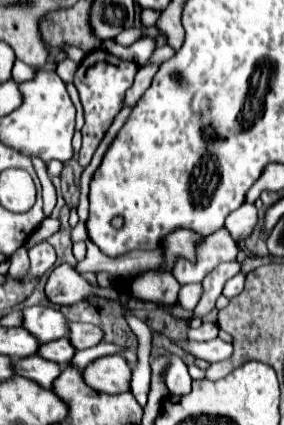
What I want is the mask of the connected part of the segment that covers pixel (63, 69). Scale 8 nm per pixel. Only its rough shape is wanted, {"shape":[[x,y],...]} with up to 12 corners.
{"shape":[[72,59],[58,63],[56,73],[64,83],[74,79],[78,63]]}

